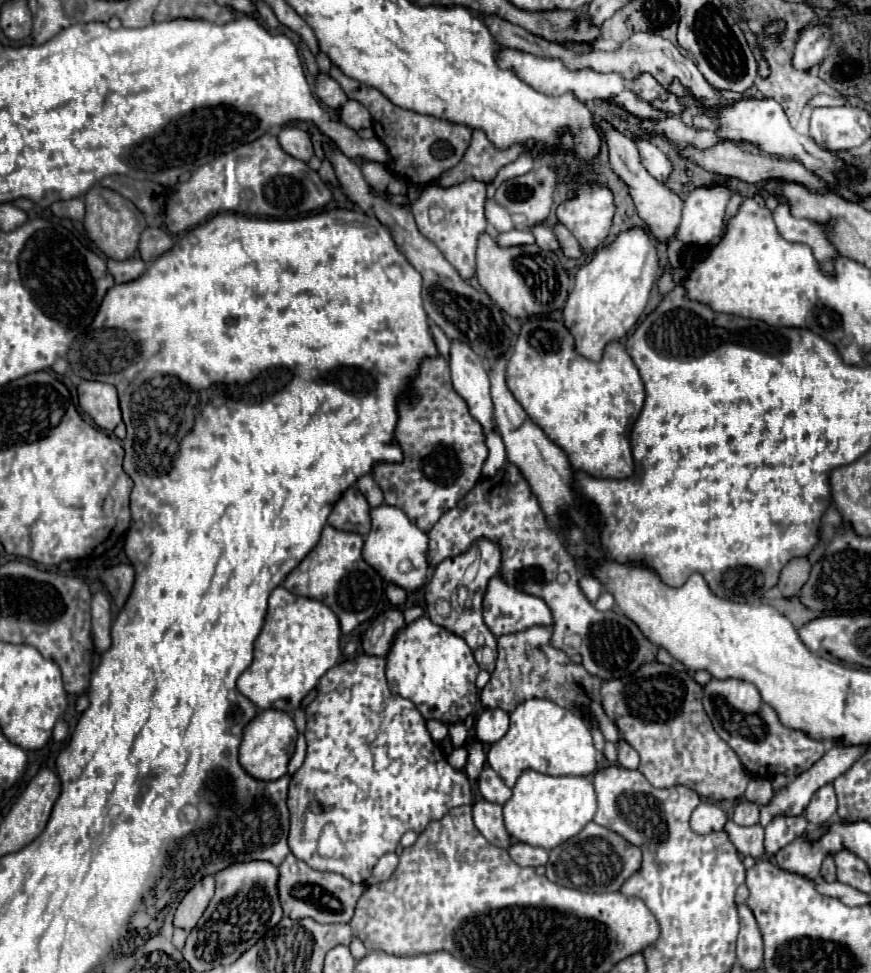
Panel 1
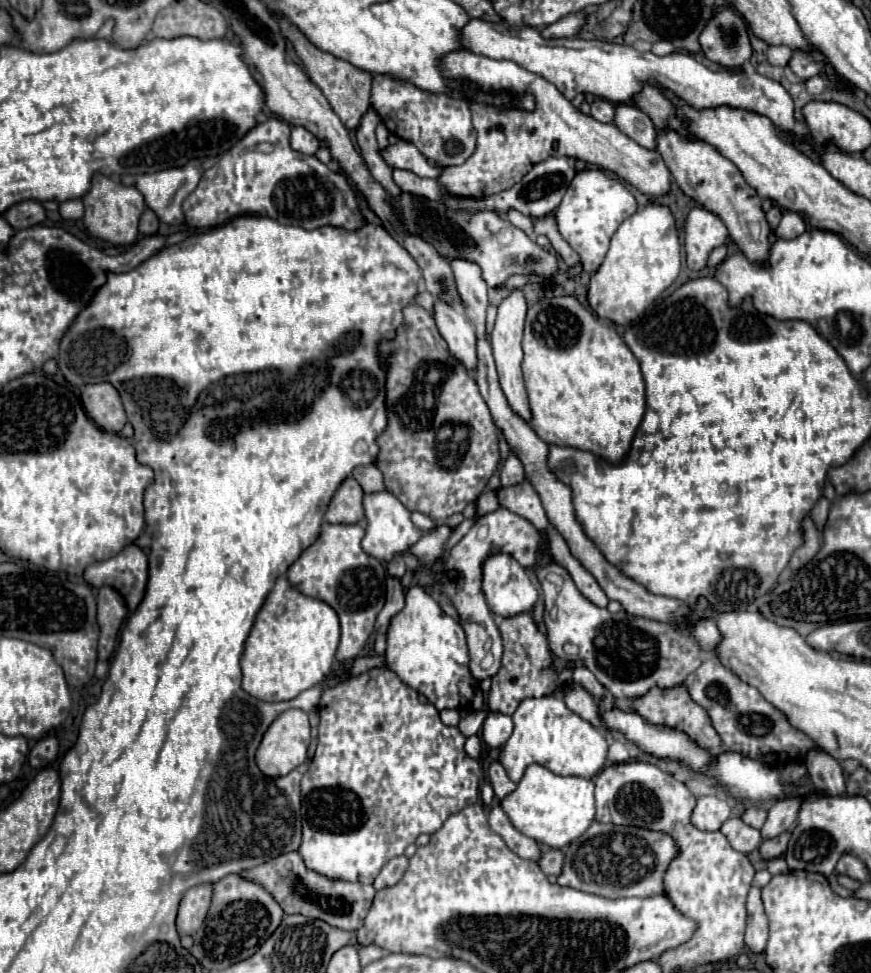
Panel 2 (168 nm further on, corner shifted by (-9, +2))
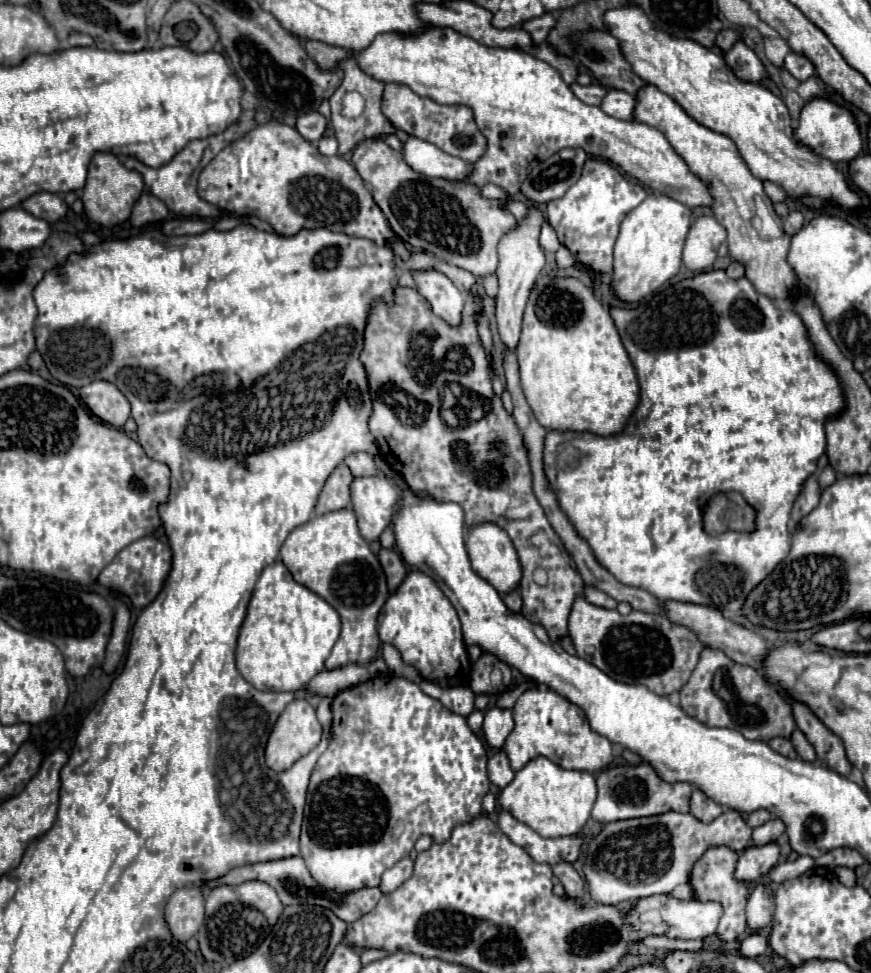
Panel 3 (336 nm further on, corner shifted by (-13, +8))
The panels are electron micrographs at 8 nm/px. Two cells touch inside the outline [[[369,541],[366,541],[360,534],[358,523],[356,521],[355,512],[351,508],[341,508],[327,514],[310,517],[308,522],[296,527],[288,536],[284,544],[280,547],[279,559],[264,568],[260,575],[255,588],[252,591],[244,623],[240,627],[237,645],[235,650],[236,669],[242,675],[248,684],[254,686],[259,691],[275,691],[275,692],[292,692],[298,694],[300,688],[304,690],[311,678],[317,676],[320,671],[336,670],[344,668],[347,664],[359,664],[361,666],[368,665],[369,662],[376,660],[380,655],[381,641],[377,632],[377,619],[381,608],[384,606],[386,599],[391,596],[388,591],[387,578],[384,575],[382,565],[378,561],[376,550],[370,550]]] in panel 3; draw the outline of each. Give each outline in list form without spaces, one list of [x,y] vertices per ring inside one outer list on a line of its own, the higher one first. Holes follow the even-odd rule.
[[[341,508],[320,516],[314,514],[308,522],[292,530],[280,547],[279,559],[288,568],[294,580],[324,598],[341,618],[340,637],[324,662],[323,671],[344,668],[347,664],[365,666],[380,655],[382,643],[377,632],[377,619],[391,592],[388,591],[387,578],[378,561],[376,550],[373,549],[372,552],[368,546],[371,546],[371,543],[360,534],[355,512],[351,508]]]
[[[281,559],[264,568],[252,591],[235,650],[236,669],[248,684],[259,691],[292,692],[304,690],[311,678],[323,671],[324,662],[340,637],[341,618],[324,598],[298,584]]]

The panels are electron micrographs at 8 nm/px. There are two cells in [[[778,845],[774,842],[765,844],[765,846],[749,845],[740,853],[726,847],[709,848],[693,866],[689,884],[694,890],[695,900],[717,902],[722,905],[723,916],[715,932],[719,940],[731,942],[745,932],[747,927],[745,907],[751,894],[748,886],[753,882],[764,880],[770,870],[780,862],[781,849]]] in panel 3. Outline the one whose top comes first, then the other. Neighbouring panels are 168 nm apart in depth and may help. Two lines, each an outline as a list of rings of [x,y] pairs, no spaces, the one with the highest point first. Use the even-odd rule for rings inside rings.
[[[771,842],[765,846],[749,845],[740,851],[734,870],[738,882],[757,883],[766,878],[770,870],[780,862],[780,847]]]
[[[709,848],[693,866],[691,880],[689,881],[694,890],[695,900],[717,902],[722,905],[723,916],[718,923],[715,936],[724,942],[738,939],[747,927],[745,907],[751,891],[748,889],[749,884],[738,882],[734,877],[738,856],[739,853],[731,850],[731,848]]]

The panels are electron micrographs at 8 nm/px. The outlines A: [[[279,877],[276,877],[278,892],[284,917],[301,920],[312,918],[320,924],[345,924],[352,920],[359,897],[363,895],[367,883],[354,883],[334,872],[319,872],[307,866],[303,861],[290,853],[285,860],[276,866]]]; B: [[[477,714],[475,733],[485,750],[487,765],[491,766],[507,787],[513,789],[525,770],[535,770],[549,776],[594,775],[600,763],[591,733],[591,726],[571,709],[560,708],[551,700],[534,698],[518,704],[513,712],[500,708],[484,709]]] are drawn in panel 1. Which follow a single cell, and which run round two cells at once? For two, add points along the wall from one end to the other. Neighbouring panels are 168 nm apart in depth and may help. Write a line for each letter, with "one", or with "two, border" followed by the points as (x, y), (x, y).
A: one
B: two, border (510, 713), (509, 725), (504, 734), (486, 746)

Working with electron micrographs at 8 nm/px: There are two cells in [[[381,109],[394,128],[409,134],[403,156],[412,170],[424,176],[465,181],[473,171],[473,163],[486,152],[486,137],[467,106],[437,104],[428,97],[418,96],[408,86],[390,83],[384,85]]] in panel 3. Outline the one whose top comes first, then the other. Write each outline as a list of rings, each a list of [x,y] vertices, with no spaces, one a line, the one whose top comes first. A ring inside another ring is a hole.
[[[390,83],[384,85],[381,109],[386,119],[390,121],[394,128],[403,130],[409,134],[409,136],[420,138],[420,140],[424,140],[424,142],[435,144],[440,150],[444,150],[444,152],[452,156],[458,156],[461,160],[475,163],[486,152],[486,137],[480,132],[474,120],[472,110],[467,106],[437,104],[435,100],[430,100],[428,97],[418,96],[418,94],[412,92],[412,89],[408,88],[408,86]]]
[[[410,136],[403,146],[403,156],[408,166],[424,176],[465,181],[473,171],[473,162],[447,154],[435,144],[420,138]]]

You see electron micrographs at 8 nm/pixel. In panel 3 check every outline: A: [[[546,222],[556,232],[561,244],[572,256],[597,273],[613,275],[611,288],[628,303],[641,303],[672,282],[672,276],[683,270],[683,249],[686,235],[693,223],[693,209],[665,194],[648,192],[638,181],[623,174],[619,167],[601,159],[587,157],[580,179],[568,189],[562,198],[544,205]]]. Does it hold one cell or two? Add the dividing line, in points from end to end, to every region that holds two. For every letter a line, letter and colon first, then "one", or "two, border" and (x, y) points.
A: two, border (649, 192), (619, 223), (618, 233), (612, 250), (613, 274)

